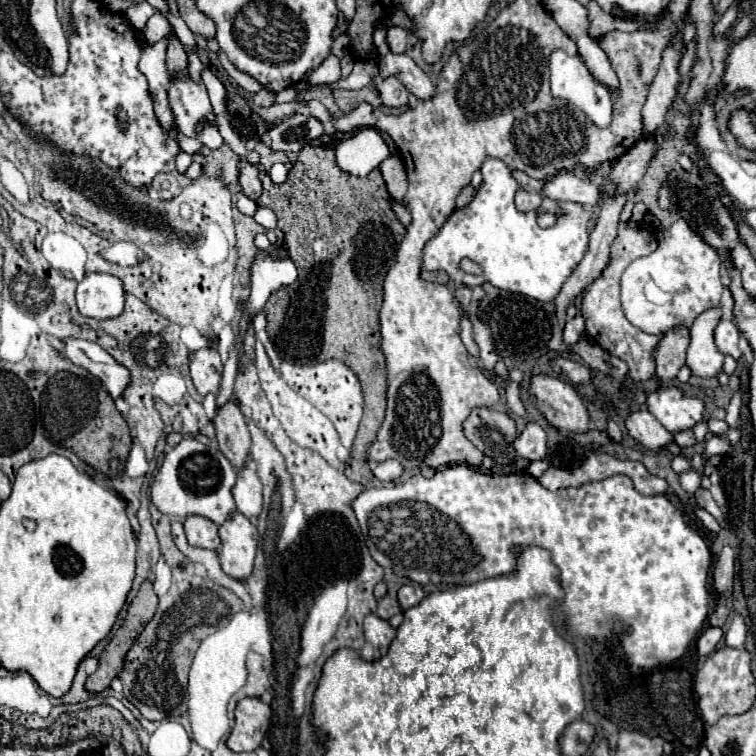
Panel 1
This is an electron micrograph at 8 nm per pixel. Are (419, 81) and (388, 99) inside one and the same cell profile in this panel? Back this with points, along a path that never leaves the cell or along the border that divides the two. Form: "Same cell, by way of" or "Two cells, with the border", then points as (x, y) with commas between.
Two cells, with the border (380, 80), (385, 80), (385, 78), (396, 76), (400, 80), (400, 82), (402, 82), (402, 84), (404, 84), (404, 86), (408, 89), (409, 93)

